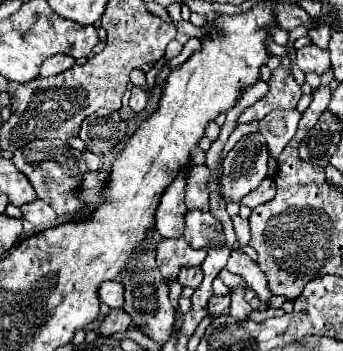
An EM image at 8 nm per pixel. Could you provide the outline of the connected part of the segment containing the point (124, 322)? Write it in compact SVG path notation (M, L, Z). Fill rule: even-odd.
M111 309L109 315L101 323L101 335L113 335L113 333L123 333L131 325L129 315L123 309Z

